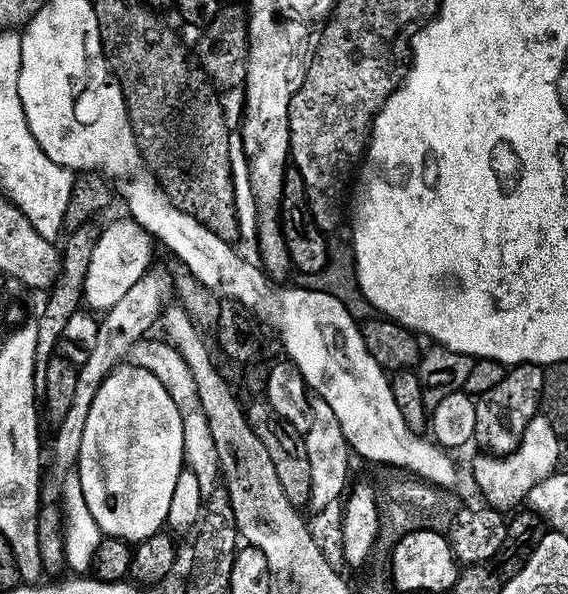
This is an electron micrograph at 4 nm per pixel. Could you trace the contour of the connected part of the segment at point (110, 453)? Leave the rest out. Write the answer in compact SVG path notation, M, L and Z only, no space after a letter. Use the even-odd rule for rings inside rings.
M127 362L116 368L107 379L110 384L100 388L96 394L80 437L82 449L76 452L76 477L82 483L80 493L102 532L107 537L137 546L167 527L176 484L186 468L184 418L164 382L148 369Z

